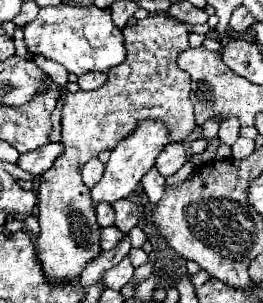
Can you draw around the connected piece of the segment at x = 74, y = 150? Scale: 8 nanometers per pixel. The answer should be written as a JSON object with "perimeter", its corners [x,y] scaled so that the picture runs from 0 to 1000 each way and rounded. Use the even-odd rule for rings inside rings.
{"perimeter":[[[532,63],[517,83],[479,83],[464,96],[479,142],[479,201],[426,221],[411,241],[411,267],[365,300],[289,300],[259,307],[236,353],[236,472],[251,498],[213,525],[213,538],[152,584],[144,617],[144,736],[152,769],[137,782],[137,848],[160,875],[175,921],[205,941],[221,934],[281,934],[319,881],[380,842],[380,743],[365,736],[365,703],[342,663],[342,624],[319,617],[304,558],[350,518],[373,518],[395,492],[433,492],[464,459],[479,459],[525,406],[555,393],[593,393],[631,406],[646,472],[692,472],[738,432],[738,373],[722,340],[722,261],[715,241],[669,221],[669,195],[692,168],[715,162],[715,109],[722,102],[608,102],[608,69],[593,63]]]}

